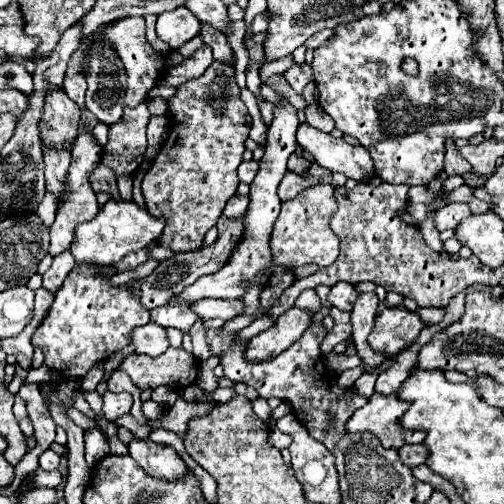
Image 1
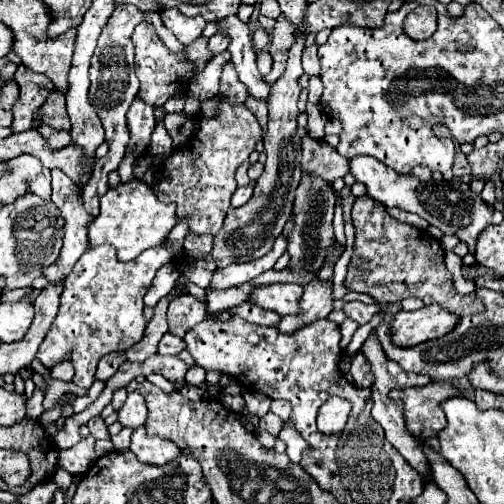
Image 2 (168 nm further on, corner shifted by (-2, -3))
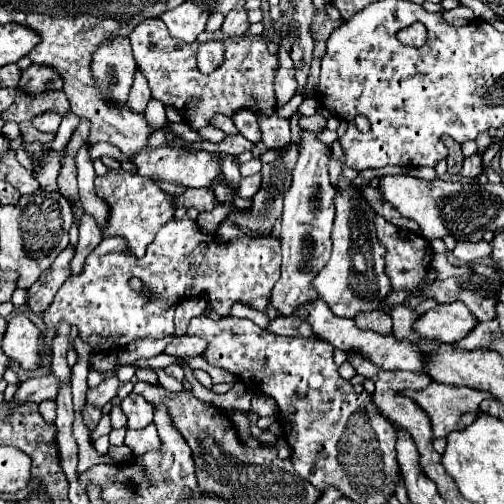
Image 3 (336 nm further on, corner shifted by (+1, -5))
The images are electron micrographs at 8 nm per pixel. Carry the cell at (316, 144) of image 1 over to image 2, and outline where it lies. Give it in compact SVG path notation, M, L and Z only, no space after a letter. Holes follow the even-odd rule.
M372 156L352 158L350 168L352 168L352 174L356 176L356 180L366 184L370 198L374 198L376 202L380 202L384 206L396 206L406 212L418 214L430 226L436 226L442 234L458 236L462 242L468 244L470 252L474 252L476 236L480 236L480 232L492 224L494 208L490 204L486 204L480 198L480 194L472 196L470 184L464 182L462 178L452 178L450 182L446 182L446 180L436 182L436 180L418 180L414 174L400 176L400 174L392 172L392 168L380 164Z

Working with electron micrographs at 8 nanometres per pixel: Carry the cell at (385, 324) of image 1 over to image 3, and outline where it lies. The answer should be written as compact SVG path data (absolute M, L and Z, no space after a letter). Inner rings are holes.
M451 302L451 304L437 304L433 310L421 314L413 330L423 338L423 340L439 340L439 342L457 342L473 330L477 320L473 314L465 308L463 302Z

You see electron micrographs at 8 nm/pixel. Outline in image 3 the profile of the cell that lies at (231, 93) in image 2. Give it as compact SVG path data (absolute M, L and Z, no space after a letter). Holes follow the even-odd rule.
M243 108L243 110L237 110L233 116L233 124L239 128L239 132L251 140L253 144L257 144L261 140L261 130L257 126L257 116L253 112L249 112L249 108Z

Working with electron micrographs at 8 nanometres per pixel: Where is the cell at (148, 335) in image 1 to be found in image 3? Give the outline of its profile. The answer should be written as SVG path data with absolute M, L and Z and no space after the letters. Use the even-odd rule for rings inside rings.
M177 336L165 348L165 354L173 356L199 356L205 350L205 342L197 336Z

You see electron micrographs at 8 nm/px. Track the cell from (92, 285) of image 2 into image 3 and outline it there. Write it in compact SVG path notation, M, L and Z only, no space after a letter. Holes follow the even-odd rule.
M187 216L183 220L169 220L147 246L143 258L133 258L123 238L105 238L87 256L83 272L67 278L51 306L43 312L43 354L51 356L57 326L61 322L79 328L79 336L91 346L91 354L121 350L139 338L165 338L175 332L173 312L177 302L189 296L205 294L209 306L221 316L229 316L229 308L235 300L249 304L255 310L265 310L279 274L281 244L277 238L243 236L219 242L217 236L213 238L211 234L205 234L197 222ZM133 276L141 278L147 288L155 290L153 302L129 288L127 280Z

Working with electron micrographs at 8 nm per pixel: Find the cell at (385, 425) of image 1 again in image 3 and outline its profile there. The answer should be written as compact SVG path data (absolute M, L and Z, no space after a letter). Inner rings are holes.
M431 382L423 390L405 390L403 394L407 398L411 398L415 404L419 404L425 410L425 414L429 416L431 426L433 426L433 438L445 438L449 432L469 426L473 422L473 418L477 418L479 402L485 400L485 398L489 398L481 390L459 388L459 386L445 386L445 384L439 384L439 382Z

